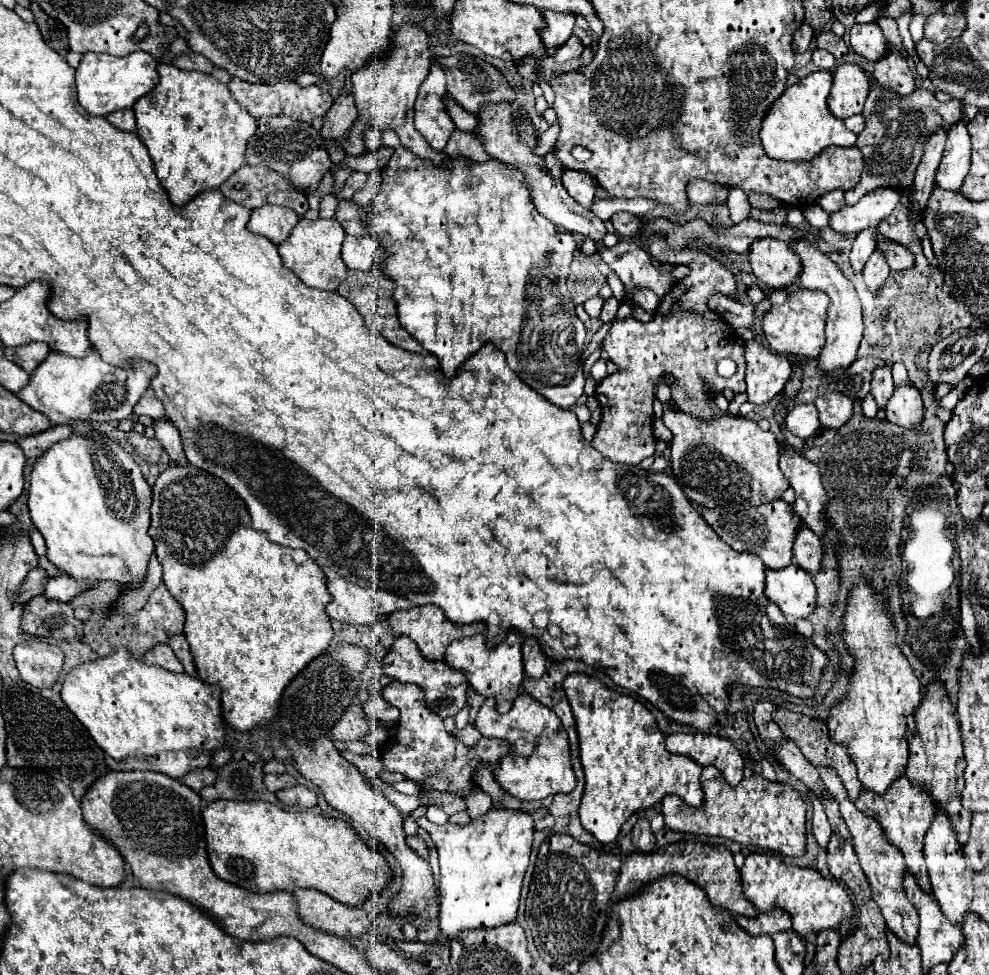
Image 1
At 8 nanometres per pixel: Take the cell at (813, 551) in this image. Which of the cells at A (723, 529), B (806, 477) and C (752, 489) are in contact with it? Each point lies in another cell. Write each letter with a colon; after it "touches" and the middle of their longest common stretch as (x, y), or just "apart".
A: touches (794, 541)
B: touches (810, 528)
C: apart

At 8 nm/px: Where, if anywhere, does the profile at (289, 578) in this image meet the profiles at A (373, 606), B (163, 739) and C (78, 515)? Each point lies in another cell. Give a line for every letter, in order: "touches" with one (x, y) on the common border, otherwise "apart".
A: touches (329, 602)
B: touches (220, 696)
C: touches (150, 521)

